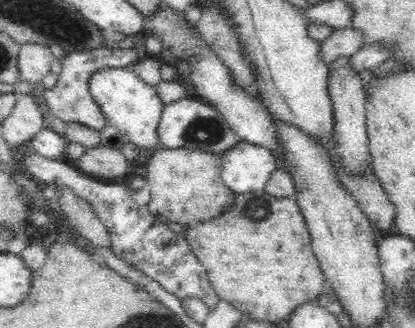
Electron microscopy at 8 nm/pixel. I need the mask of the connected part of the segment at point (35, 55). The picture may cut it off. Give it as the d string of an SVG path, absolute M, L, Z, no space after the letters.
M26 43L20 46L18 52L18 71L20 80L40 83L42 78L50 73L50 66L57 58L52 55L48 45Z

